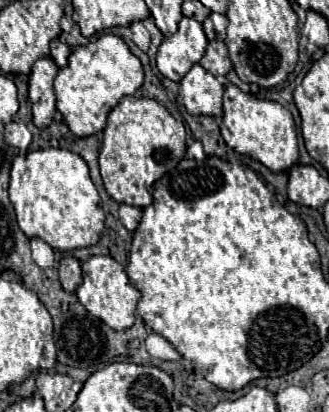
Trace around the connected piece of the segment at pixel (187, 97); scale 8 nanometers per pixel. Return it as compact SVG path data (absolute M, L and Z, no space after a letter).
M195 64L179 84L179 96L189 114L193 116L223 116L221 98L223 98L223 84L209 74L201 64Z

